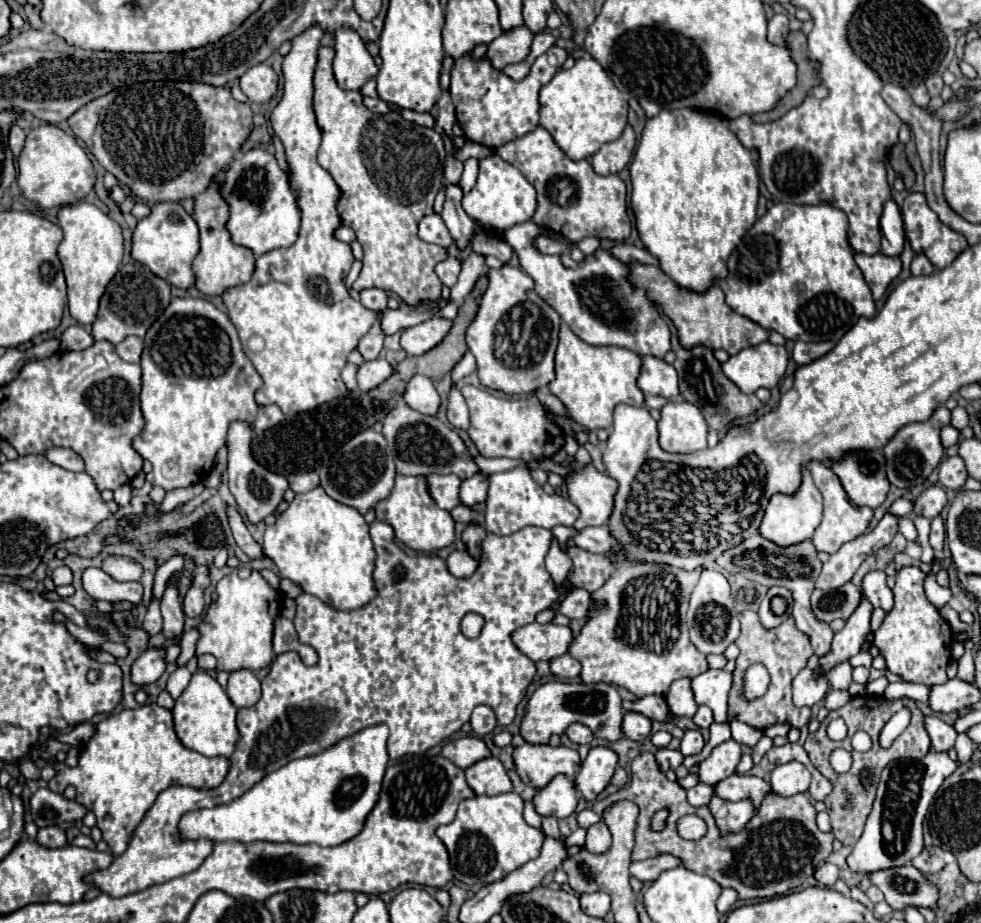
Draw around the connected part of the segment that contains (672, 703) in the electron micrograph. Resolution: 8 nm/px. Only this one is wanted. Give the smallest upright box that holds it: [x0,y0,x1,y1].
[666,679,698,717]

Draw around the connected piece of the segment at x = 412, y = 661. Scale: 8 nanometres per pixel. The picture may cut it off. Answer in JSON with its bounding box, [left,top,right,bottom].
[88,521,572,897]

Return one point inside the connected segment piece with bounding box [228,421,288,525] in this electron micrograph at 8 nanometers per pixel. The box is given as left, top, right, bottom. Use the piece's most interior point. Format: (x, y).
(257, 491)

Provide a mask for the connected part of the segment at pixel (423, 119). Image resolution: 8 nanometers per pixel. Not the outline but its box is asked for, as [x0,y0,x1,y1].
[400,109,435,128]

